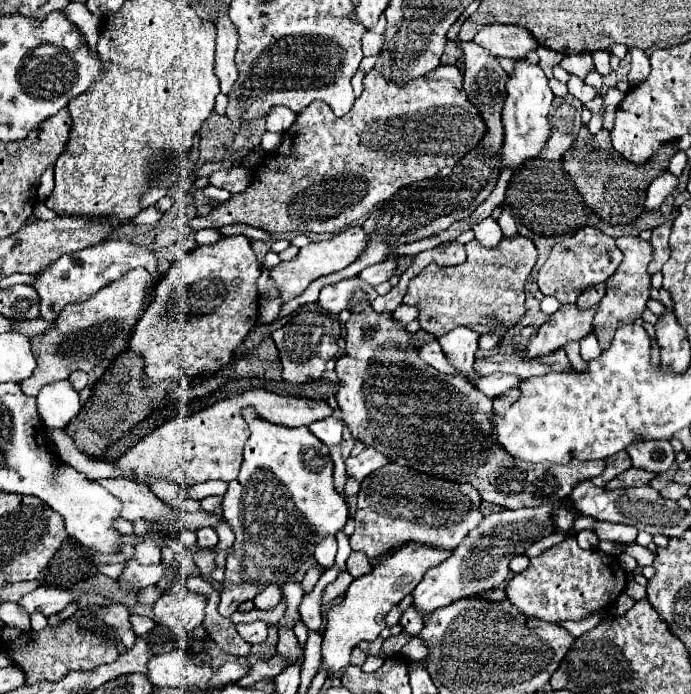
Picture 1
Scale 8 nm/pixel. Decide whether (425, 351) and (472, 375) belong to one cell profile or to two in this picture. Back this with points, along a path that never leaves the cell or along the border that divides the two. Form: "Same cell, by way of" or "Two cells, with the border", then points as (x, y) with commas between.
Two cells, with the border (437, 339), (445, 357), (451, 362), (456, 374)

